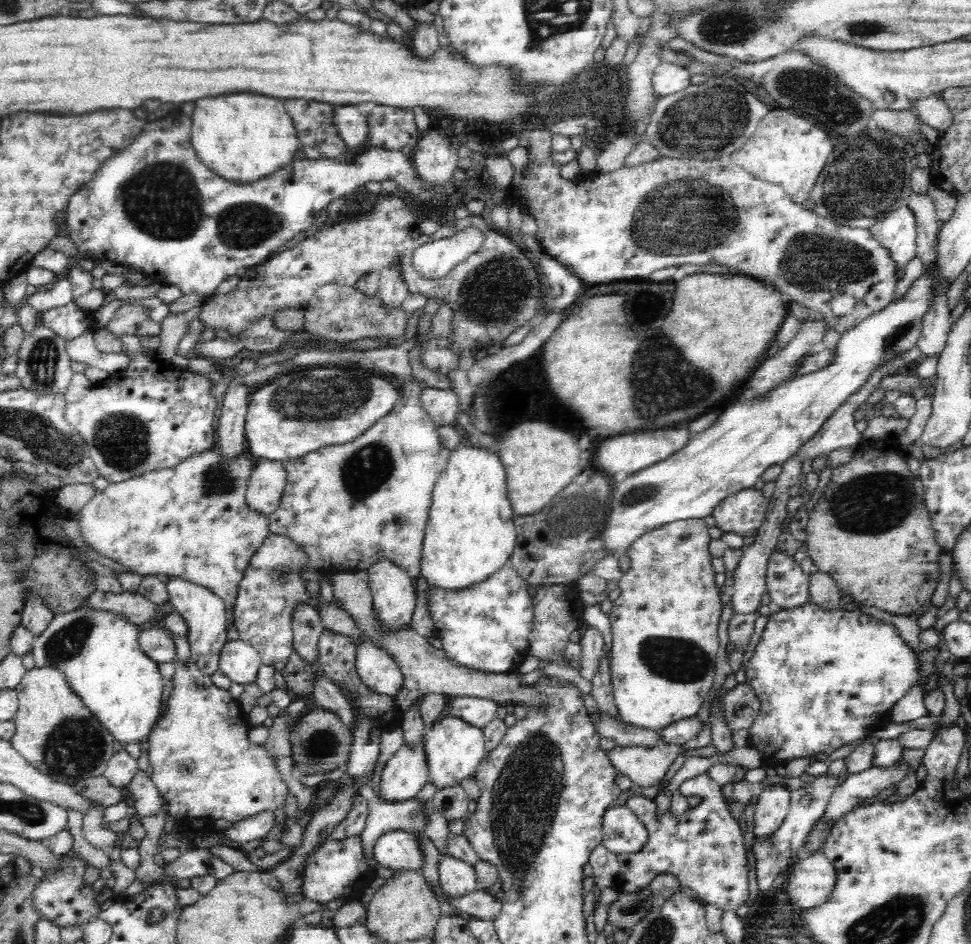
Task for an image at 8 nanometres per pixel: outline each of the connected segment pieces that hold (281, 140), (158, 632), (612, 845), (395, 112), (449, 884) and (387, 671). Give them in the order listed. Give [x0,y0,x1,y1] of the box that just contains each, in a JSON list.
[[190,92,301,183],[138,621,177,662],[602,805,647,853],[368,105,422,151],[438,855,478,898],[356,635,402,697]]

